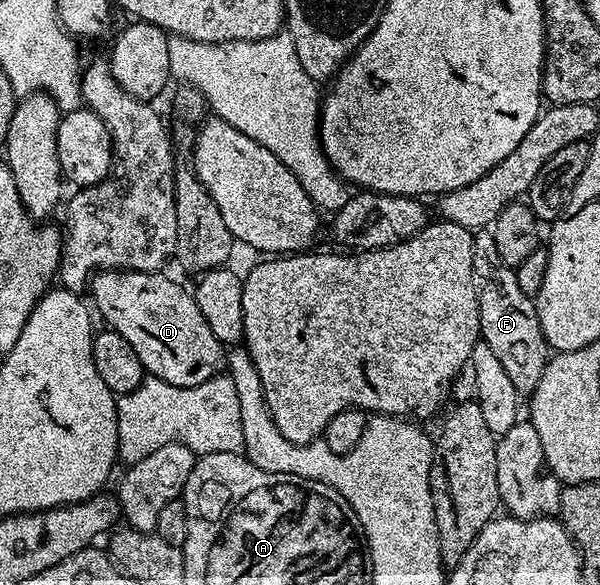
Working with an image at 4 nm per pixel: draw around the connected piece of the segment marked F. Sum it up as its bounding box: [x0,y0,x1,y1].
[472,229,548,396]

